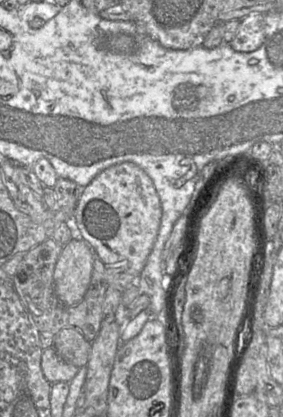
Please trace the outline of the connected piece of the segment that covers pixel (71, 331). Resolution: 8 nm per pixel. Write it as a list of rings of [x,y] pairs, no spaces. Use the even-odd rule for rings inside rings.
[[[67,327],[55,334],[52,348],[63,359],[81,368],[88,363],[91,342],[86,340],[82,332],[78,329]]]

